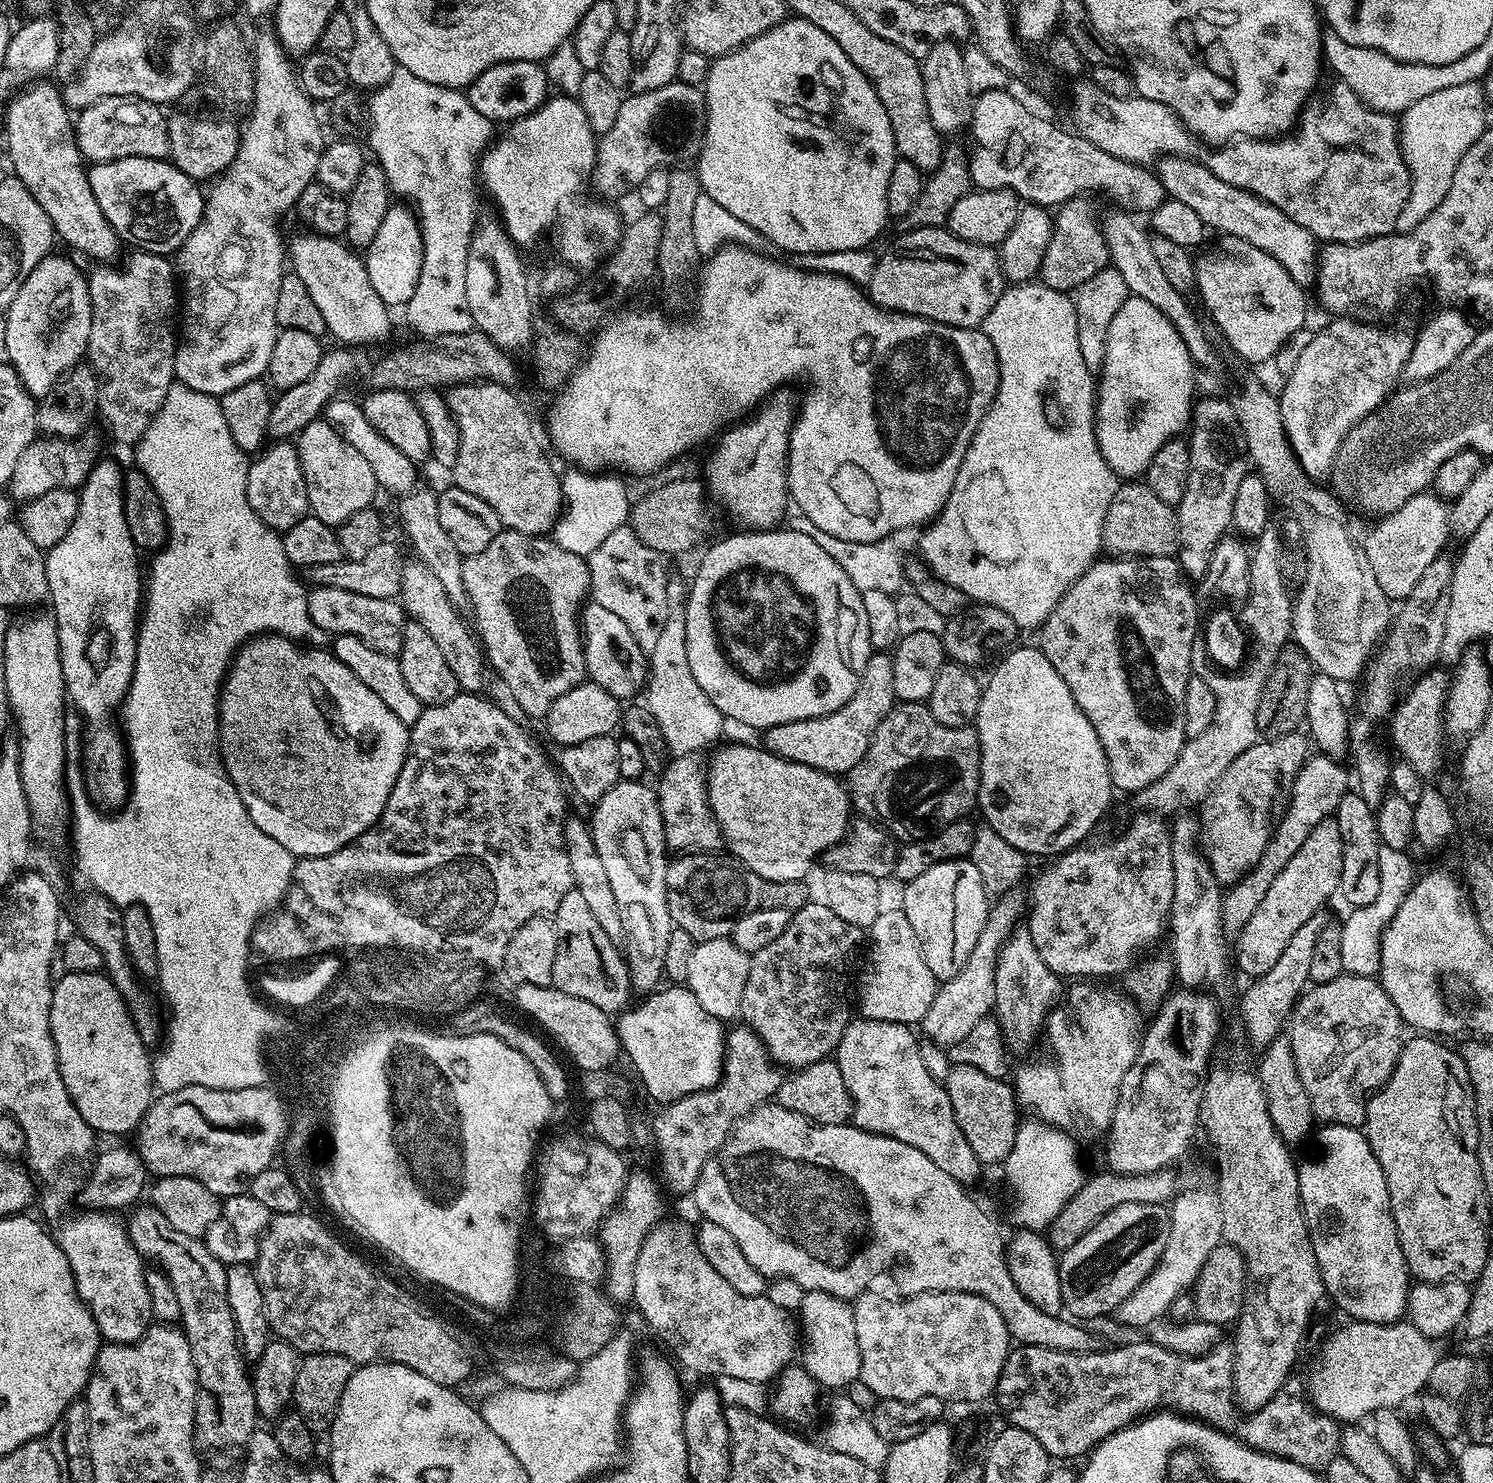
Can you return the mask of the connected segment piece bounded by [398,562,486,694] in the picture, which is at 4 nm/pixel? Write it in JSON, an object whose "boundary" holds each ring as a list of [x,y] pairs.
{"boundary":[[[419,562],[405,563],[402,582],[400,583],[399,603],[411,619],[416,620],[430,633],[430,638],[438,642],[442,655],[450,666],[454,678],[460,683],[461,689],[473,694],[479,693],[484,684],[484,668],[486,670],[486,655],[473,629],[460,617],[457,605],[442,590],[442,582],[438,582],[434,570]]]}

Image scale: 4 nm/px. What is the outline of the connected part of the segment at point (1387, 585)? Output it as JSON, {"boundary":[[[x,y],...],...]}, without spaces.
{"boundary":[[[1419,492],[1406,502],[1406,506],[1398,506],[1389,516],[1377,519],[1368,537],[1363,537],[1362,547],[1366,558],[1370,558],[1370,566],[1374,569],[1374,578],[1378,578],[1378,586],[1382,586],[1389,601],[1404,600],[1414,588],[1418,578],[1445,551],[1444,542],[1450,538],[1448,530],[1448,514],[1450,508],[1435,492]]]}

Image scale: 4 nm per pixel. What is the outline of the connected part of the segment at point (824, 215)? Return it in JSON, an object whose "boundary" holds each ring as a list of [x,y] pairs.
{"boundary":[[[799,18],[781,19],[779,24],[766,30],[758,38],[747,40],[741,48],[727,52],[725,56],[715,57],[709,63],[708,76],[705,78],[702,91],[704,93],[704,144],[694,164],[694,171],[700,177],[700,191],[705,196],[714,198],[718,206],[730,210],[734,218],[745,228],[753,228],[760,236],[765,236],[776,248],[784,252],[793,252],[796,256],[820,256],[823,252],[856,252],[867,244],[872,244],[880,236],[880,231],[890,223],[886,206],[886,186],[890,186],[890,170],[894,170],[898,159],[894,130],[890,126],[890,114],[886,114],[886,106],[876,93],[872,81],[850,62],[850,58],[842,51],[842,46],[826,34],[826,30],[818,30],[814,22],[806,22]]]}

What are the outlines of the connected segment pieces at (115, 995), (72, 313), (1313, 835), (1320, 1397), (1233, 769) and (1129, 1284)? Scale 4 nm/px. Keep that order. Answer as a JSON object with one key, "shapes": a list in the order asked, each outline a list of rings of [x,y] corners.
{"shapes":[[[[65,971],[63,975],[61,980],[59,977],[52,985],[50,1002],[50,1034],[54,1040],[62,1082],[78,1114],[86,1118],[95,1133],[105,1132],[108,1136],[135,1133],[154,1099],[153,1057],[148,1056],[149,1045],[144,1043],[140,1031],[136,1029],[124,997],[103,971]]],[[[56,255],[44,256],[42,262],[30,270],[26,282],[22,282],[14,302],[10,302],[6,310],[8,321],[4,324],[4,348],[8,351],[7,363],[20,375],[24,388],[34,398],[43,398],[65,374],[81,363],[88,351],[92,314],[88,280],[85,273],[76,269],[74,261]]],[[[1329,818],[1319,822],[1307,835],[1298,852],[1283,866],[1264,899],[1258,902],[1254,914],[1250,915],[1250,920],[1235,937],[1235,967],[1237,964],[1248,978],[1266,974],[1266,970],[1270,970],[1270,966],[1278,962],[1282,950],[1286,950],[1290,938],[1294,938],[1299,928],[1306,926],[1306,922],[1310,922],[1310,918],[1321,911],[1320,907],[1332,895],[1337,895],[1341,874],[1342,834],[1338,834],[1338,822],[1335,818]]],[[[1365,1320],[1344,1322],[1337,1332],[1328,1336],[1328,1341],[1320,1348],[1320,1361],[1312,1372],[1311,1403],[1320,1413],[1324,1413],[1339,1422],[1360,1422],[1371,1417],[1372,1413],[1390,1408],[1399,1409],[1399,1404],[1407,1402],[1411,1396],[1419,1397],[1425,1391],[1430,1370],[1434,1370],[1434,1362],[1438,1351],[1431,1339],[1422,1334],[1411,1322],[1395,1324],[1375,1324]]],[[[1303,731],[1269,739],[1257,739],[1250,750],[1242,750],[1202,801],[1204,816],[1199,817],[1200,844],[1221,886],[1235,884],[1262,857],[1274,831],[1272,799],[1280,792],[1280,776],[1294,777],[1310,756],[1310,740]]],[[[1130,1202],[1110,1210],[1074,1246],[1063,1249],[1059,1257],[1060,1266],[1060,1285],[1062,1286],[1062,1302],[1064,1303],[1064,1312],[1069,1317],[1075,1318],[1080,1322],[1092,1322],[1095,1316],[1104,1316],[1115,1313],[1120,1307],[1121,1302],[1130,1298],[1142,1282],[1156,1268],[1156,1263],[1162,1258],[1166,1250],[1166,1238],[1170,1238],[1169,1213],[1163,1204],[1143,1204],[1142,1202]]]]}

